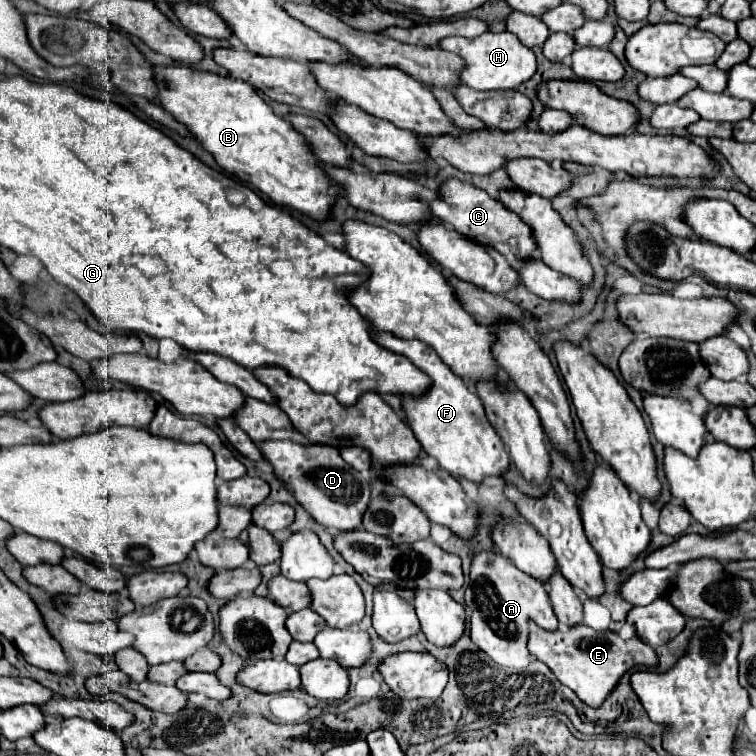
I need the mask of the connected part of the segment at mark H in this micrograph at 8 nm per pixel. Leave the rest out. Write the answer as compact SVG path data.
M485 32L483 36L477 36L477 38L459 38L459 36L453 36L453 38L445 38L441 40L439 48L443 50L449 50L449 52L455 52L459 54L465 62L467 62L467 68L463 70L463 84L467 84L469 88L473 90L517 90L523 82L527 82L535 72L537 72L537 60L535 60L535 54L531 48L523 46L515 34L511 32Z

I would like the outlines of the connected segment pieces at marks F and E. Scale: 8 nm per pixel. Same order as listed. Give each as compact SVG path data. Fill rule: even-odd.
M375 332L373 336L387 350L407 356L433 380L427 396L419 396L419 400L403 398L403 406L409 414L409 426L415 438L421 442L423 450L429 456L437 458L439 466L451 472L455 478L465 478L469 482L481 484L487 476L503 476L511 466L511 458L503 440L489 424L479 396L459 376L455 376L451 368L447 368L427 344L419 340L401 340L387 332Z
M535 624L529 626L529 650L531 654L545 662L557 680L569 686L587 706L599 708L611 690L619 684L621 676L635 666L657 666L659 658L655 650L639 638L621 640L615 632L597 632L589 626L559 628L555 632L543 630Z

